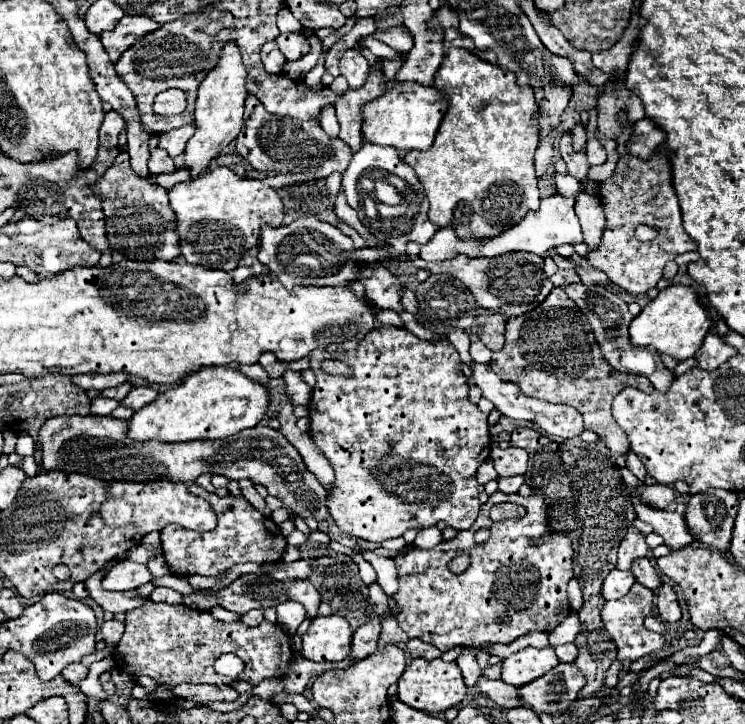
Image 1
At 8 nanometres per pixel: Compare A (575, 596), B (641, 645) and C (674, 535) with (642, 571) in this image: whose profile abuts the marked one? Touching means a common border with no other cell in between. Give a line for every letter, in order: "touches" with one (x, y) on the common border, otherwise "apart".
A: apart
B: touches (645, 586)
C: apart

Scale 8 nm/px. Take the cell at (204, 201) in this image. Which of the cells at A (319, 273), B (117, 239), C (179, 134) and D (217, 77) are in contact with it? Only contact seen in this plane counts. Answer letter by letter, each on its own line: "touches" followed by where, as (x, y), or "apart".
A: touches (269, 226)
B: touches (175, 221)
C: apart
D: touches (203, 171)

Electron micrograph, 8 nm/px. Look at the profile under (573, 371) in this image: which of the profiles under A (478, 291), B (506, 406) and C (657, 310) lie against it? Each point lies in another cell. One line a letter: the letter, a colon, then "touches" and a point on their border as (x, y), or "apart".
A: touches (533, 308)
B: touches (537, 398)
C: apart

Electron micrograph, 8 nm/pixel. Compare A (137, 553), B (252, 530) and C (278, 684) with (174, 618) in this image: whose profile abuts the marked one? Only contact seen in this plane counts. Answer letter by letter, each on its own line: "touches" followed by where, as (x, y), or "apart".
A: apart
B: apart
C: touches (269, 678)

